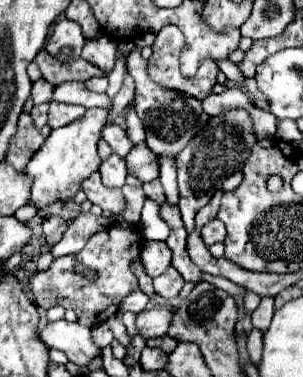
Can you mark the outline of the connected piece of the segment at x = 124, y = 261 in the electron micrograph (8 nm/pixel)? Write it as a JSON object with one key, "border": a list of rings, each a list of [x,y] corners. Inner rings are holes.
{"border":[[[109,226],[97,234],[91,236],[87,246],[73,256],[61,256],[55,258],[51,268],[45,272],[35,272],[29,278],[29,288],[35,296],[35,304],[49,310],[51,306],[63,306],[71,308],[77,314],[77,322],[85,324],[87,328],[95,328],[97,324],[105,322],[109,316],[113,316],[119,310],[121,300],[137,290],[137,276],[131,270],[131,260],[139,256],[141,252],[143,234],[137,228],[119,228]],[[75,262],[83,262],[85,266],[97,270],[97,280],[87,282],[87,278],[73,272]]]}

